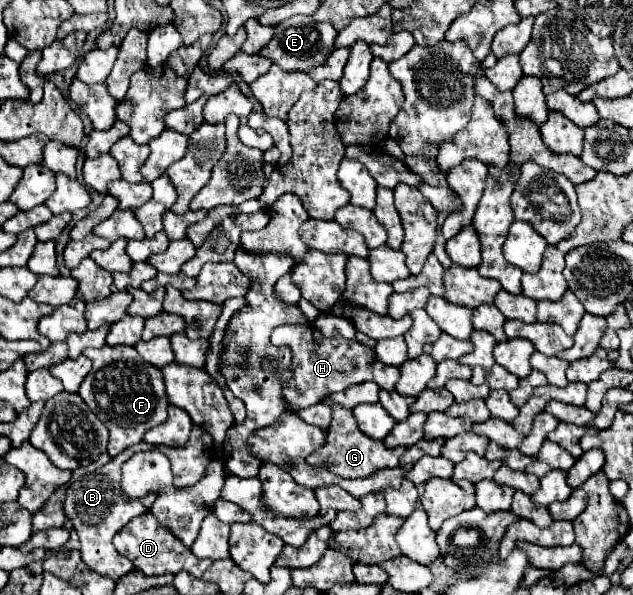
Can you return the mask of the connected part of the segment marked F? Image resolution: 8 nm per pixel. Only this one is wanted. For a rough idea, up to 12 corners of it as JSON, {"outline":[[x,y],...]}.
{"outline":[[132,346],[88,348],[78,394],[118,456],[166,420],[162,372]]}

